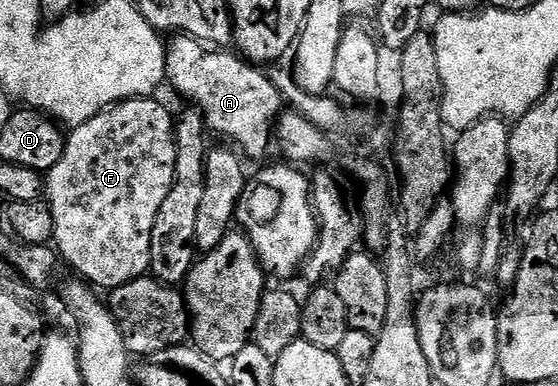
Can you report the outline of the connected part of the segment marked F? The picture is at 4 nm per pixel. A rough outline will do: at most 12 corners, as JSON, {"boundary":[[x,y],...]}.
{"boundary":[[153,97],[68,134],[45,177],[53,241],[88,284],[150,272],[175,181]]}

